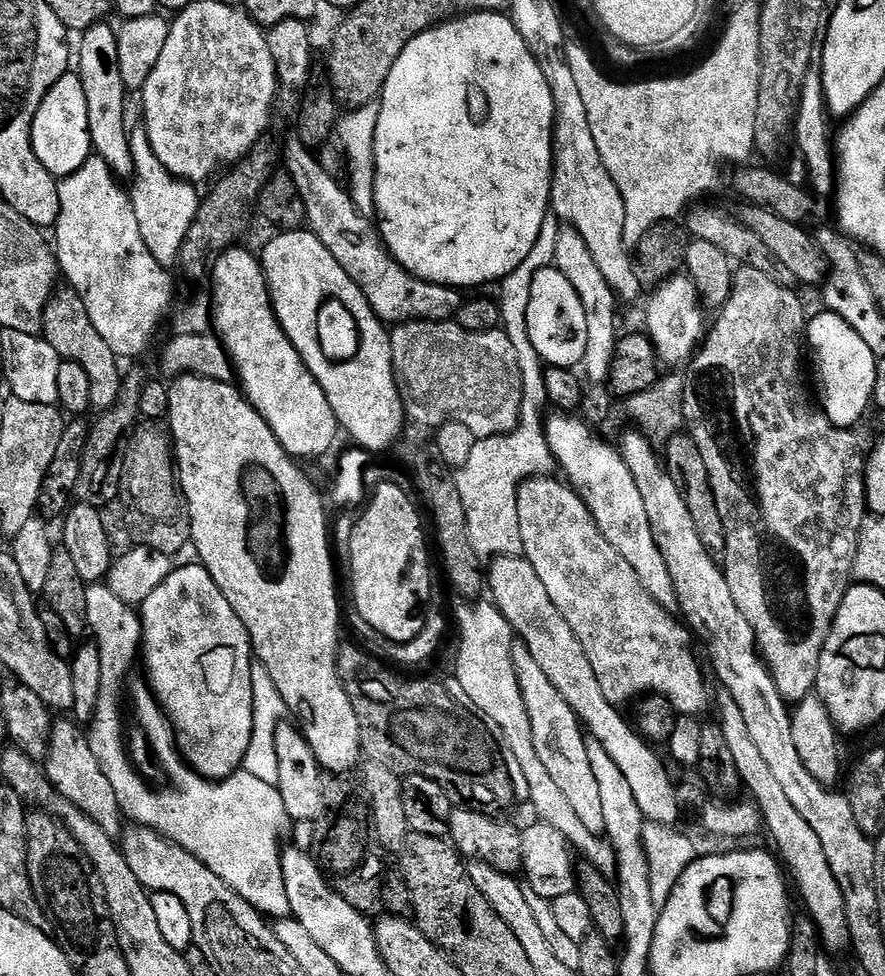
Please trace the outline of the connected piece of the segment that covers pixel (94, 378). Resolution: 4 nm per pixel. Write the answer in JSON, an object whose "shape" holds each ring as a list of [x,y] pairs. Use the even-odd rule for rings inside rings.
{"shape":[[[71,287],[62,288],[53,291],[48,297],[48,305],[44,307],[43,339],[57,351],[61,360],[73,360],[82,366],[82,370],[86,370],[90,378],[90,402],[93,409],[103,410],[114,406],[122,383],[121,361],[94,328],[89,305]]]}

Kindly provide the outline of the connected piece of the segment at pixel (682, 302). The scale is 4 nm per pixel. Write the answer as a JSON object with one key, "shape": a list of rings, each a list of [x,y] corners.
{"shape":[[[686,274],[672,276],[659,285],[649,296],[652,297],[649,298],[648,304],[646,303],[646,334],[652,339],[652,345],[654,345],[656,353],[660,356],[660,363],[664,366],[683,365],[693,355],[696,348],[700,346],[702,337],[706,332],[706,320],[704,324],[704,313],[706,312],[702,307],[702,297],[699,295],[695,283]]]}

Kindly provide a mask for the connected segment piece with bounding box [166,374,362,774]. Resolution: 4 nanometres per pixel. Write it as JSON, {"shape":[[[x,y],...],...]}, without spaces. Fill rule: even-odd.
{"shape":[[[185,374],[177,376],[168,384],[169,406],[166,427],[172,437],[174,445],[174,463],[180,482],[180,491],[184,494],[184,502],[188,506],[188,521],[192,527],[190,537],[191,547],[196,547],[199,563],[214,578],[218,590],[226,594],[226,602],[234,606],[234,614],[242,618],[242,626],[246,626],[248,636],[252,639],[252,650],[255,659],[274,678],[274,686],[278,686],[278,694],[282,694],[282,702],[290,713],[291,719],[298,725],[299,732],[306,738],[310,750],[314,750],[314,758],[320,763],[321,769],[328,774],[348,774],[356,763],[362,760],[360,750],[360,731],[358,730],[358,714],[352,705],[351,698],[340,681],[340,671],[336,668],[336,651],[340,649],[340,622],[342,626],[342,608],[336,597],[336,572],[332,569],[334,548],[330,543],[330,518],[324,513],[324,500],[320,492],[304,477],[297,461],[288,455],[287,450],[278,442],[274,430],[270,430],[268,423],[254,410],[254,406],[244,397],[243,391],[235,383],[223,384],[214,382],[210,378]]]}

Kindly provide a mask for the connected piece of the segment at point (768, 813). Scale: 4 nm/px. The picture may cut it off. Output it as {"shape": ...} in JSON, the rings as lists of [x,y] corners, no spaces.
{"shape":[[[721,687],[718,694],[714,696],[714,712],[718,717],[718,723],[722,730],[726,743],[734,758],[734,763],[738,766],[743,787],[748,788],[751,799],[760,810],[760,819],[763,827],[768,828],[772,835],[772,840],[776,843],[775,851],[790,877],[791,883],[800,891],[800,896],[804,899],[807,915],[812,917],[816,923],[816,931],[820,934],[820,943],[825,949],[832,952],[840,952],[849,947],[852,943],[850,936],[850,926],[846,922],[846,902],[842,898],[842,890],[838,882],[834,879],[834,874],[830,871],[830,864],[826,862],[826,854],[822,851],[822,842],[818,839],[818,834],[810,827],[810,822],[794,810],[794,805],[790,802],[790,797],[782,791],[782,786],[774,778],[774,773],[770,771],[767,763],[762,759],[762,753],[758,751],[758,746],[750,738],[750,730],[746,722],[742,719],[742,710],[738,710],[738,702],[734,702],[734,694],[730,690]]]}

